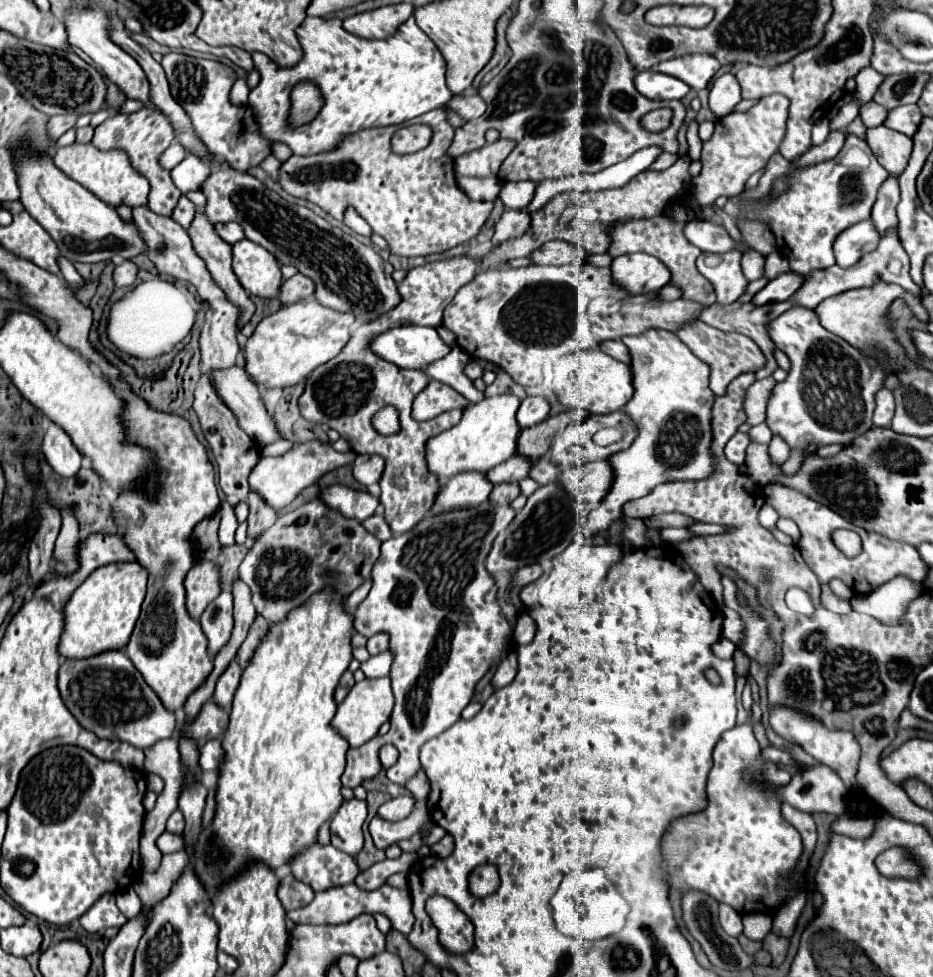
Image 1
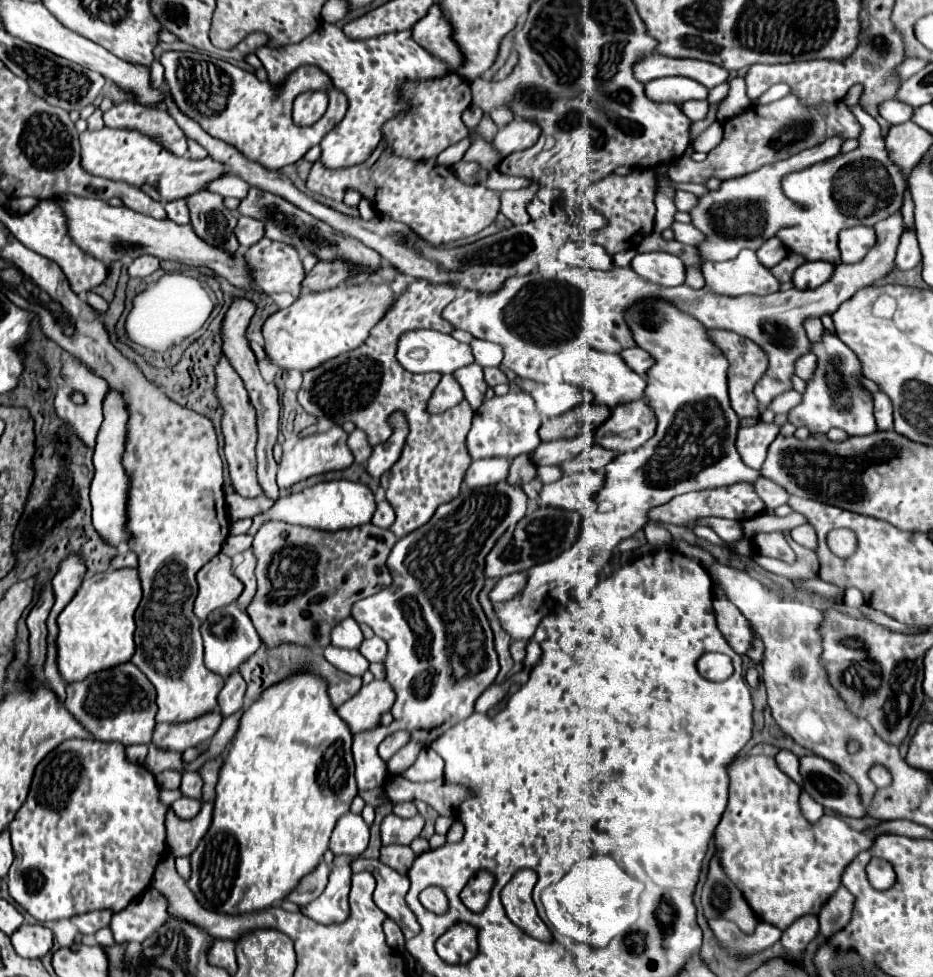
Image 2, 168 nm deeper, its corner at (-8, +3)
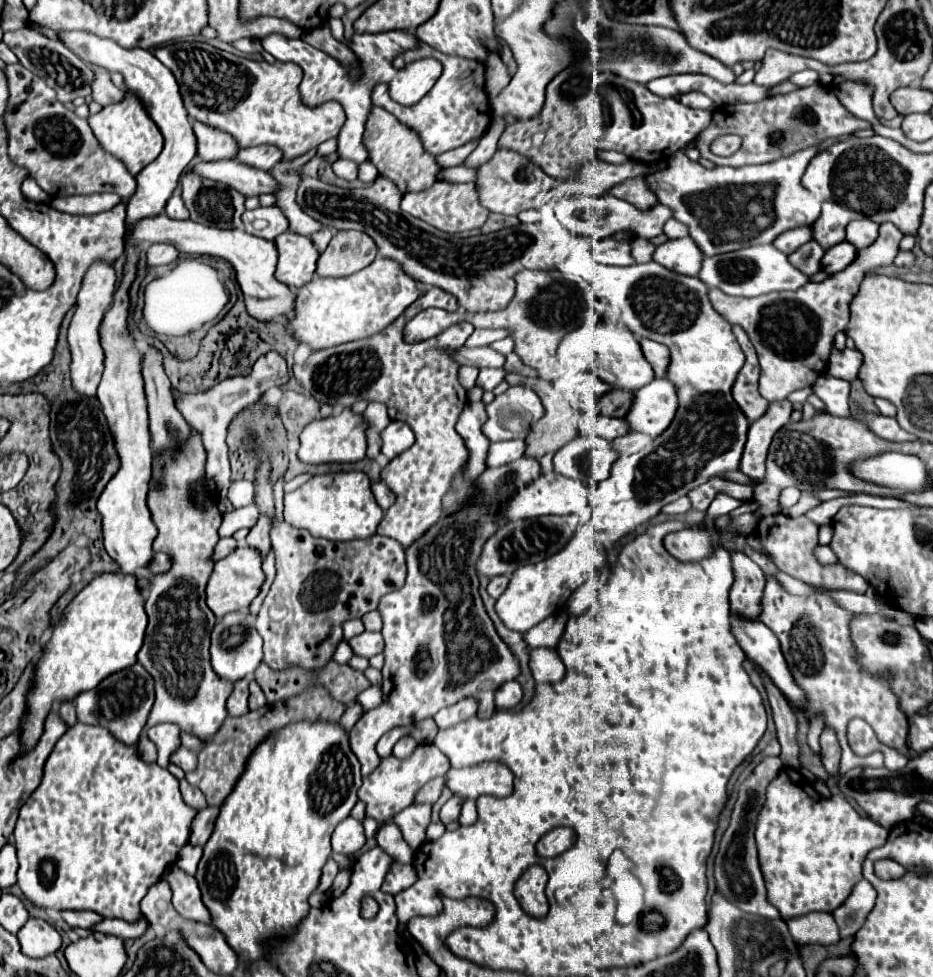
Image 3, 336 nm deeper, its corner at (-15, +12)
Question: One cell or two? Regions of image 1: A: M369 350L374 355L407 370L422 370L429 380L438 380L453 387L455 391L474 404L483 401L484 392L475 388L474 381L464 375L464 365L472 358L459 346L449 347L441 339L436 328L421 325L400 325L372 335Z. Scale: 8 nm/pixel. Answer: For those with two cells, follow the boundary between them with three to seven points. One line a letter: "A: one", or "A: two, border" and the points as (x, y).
A: two, border (452, 347), (447, 354), (431, 361), (422, 370)

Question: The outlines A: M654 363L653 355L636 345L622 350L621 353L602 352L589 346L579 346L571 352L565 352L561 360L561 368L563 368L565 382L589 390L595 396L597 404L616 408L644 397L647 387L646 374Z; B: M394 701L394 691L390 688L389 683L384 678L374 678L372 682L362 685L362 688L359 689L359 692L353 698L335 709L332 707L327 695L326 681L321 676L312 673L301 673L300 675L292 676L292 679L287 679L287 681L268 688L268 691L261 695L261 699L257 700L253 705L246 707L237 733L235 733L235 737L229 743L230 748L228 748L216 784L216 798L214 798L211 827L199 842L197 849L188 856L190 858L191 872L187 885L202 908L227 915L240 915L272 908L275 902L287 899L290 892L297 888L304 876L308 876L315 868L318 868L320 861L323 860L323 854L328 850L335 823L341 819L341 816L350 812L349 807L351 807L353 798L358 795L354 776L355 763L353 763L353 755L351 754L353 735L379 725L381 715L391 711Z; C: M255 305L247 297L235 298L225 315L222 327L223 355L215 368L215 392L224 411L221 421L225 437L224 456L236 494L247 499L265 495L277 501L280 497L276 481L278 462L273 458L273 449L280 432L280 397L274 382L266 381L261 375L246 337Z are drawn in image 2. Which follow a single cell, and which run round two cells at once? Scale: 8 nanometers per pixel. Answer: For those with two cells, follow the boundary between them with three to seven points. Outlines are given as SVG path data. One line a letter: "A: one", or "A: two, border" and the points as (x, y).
A: two, border (620, 353), (619, 355), (635, 371), (645, 377)
B: two, border (336, 709), (338, 717), (353, 734)
C: two, border (224, 354), (244, 386), (248, 401), (255, 412), (255, 471), (264, 494)

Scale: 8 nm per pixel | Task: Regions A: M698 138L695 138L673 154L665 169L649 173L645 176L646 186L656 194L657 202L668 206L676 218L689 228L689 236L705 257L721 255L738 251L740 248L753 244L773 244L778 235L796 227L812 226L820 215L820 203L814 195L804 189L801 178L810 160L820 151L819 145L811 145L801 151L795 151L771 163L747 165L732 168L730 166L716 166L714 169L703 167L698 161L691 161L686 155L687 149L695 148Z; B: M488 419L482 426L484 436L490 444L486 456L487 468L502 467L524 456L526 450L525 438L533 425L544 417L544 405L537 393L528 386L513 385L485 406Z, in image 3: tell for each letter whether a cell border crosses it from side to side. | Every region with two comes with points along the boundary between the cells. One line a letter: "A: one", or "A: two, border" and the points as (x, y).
A: one
B: two, border (524, 440), (515, 438), (492, 441), (490, 443)

